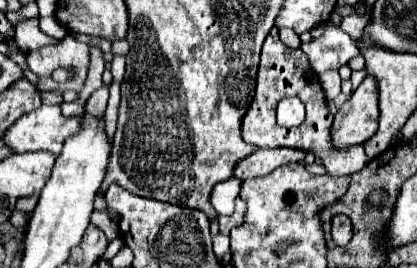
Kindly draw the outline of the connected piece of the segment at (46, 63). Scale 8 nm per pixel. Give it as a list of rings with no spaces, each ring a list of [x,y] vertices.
[[[66,35],[62,39],[62,43],[58,43],[54,47],[44,47],[40,51],[28,53],[26,61],[28,61],[28,67],[32,69],[32,73],[36,73],[40,77],[38,85],[42,91],[46,91],[52,85],[50,75],[58,67],[74,67],[76,69],[76,79],[68,83],[68,89],[80,91],[86,83],[90,53],[88,53],[86,43],[78,43],[70,35]]]

